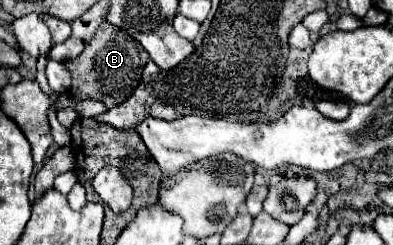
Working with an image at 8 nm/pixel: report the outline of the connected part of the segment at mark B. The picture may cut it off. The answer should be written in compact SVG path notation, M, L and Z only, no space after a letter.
M104 21L98 31L94 33L92 41L84 47L84 51L72 59L66 61L66 69L72 75L72 87L70 87L70 95L78 101L84 99L96 99L102 101L108 109L124 103L132 91L138 87L140 77L142 77L142 69L144 65L150 61L146 49L134 41L128 33L124 33L122 29L110 25L108 21Z

